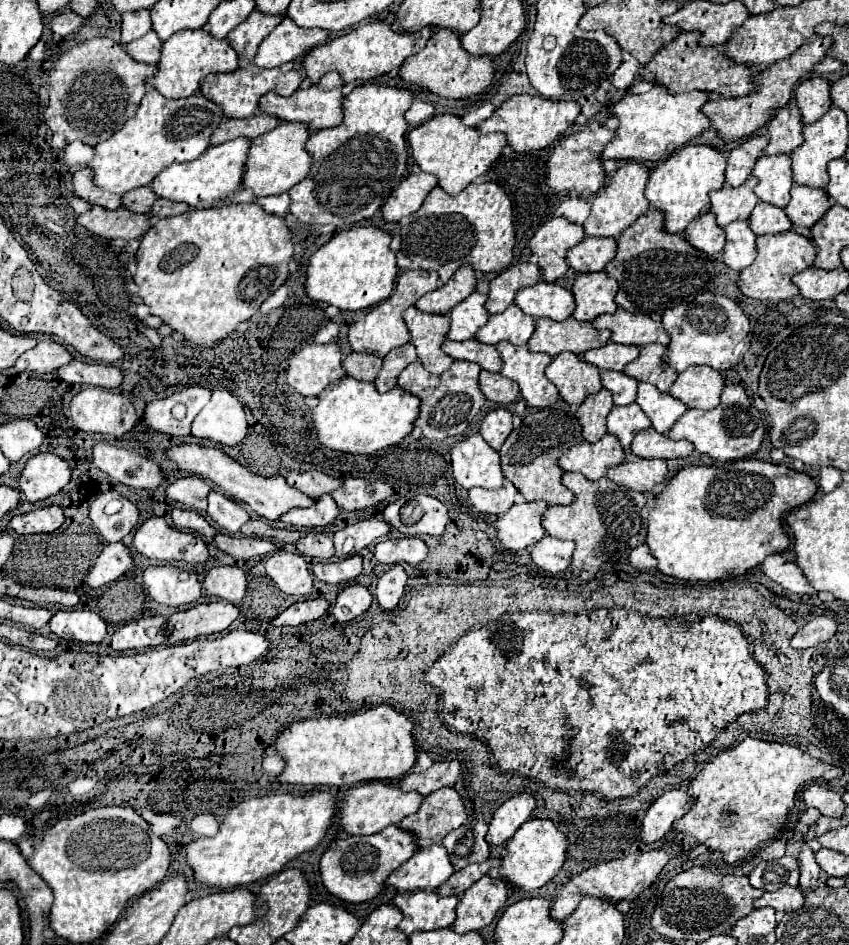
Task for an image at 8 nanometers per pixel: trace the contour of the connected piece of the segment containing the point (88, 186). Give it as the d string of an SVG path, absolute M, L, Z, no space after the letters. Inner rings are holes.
M82 167L74 173L72 177L74 189L72 193L84 201L88 201L90 205L100 205L104 209L118 209L120 207L120 195L114 193L106 193L104 189L96 187L92 181L92 171L88 167Z

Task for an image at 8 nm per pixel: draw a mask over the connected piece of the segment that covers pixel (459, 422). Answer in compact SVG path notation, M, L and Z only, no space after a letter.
M414 361L410 363L410 367L404 369L404 373L398 375L398 387L420 397L420 411L414 425L422 427L420 421L426 419L426 429L420 429L420 431L426 431L426 439L442 441L446 437L460 435L468 427L468 423L486 403L486 397L480 393L480 387L478 387L478 373L480 373L480 367L476 363L454 361L450 369L444 371L442 375L430 375L420 361Z

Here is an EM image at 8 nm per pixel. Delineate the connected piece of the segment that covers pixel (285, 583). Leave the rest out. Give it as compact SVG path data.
M286 551L274 553L266 561L266 573L274 581L274 585L286 595L306 597L314 589L308 565L298 553L286 553Z

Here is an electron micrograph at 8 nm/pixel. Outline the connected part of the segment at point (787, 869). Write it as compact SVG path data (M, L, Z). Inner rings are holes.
M782 857L778 861L762 861L748 875L752 887L764 891L778 891L782 885L798 885L798 863L794 857Z

